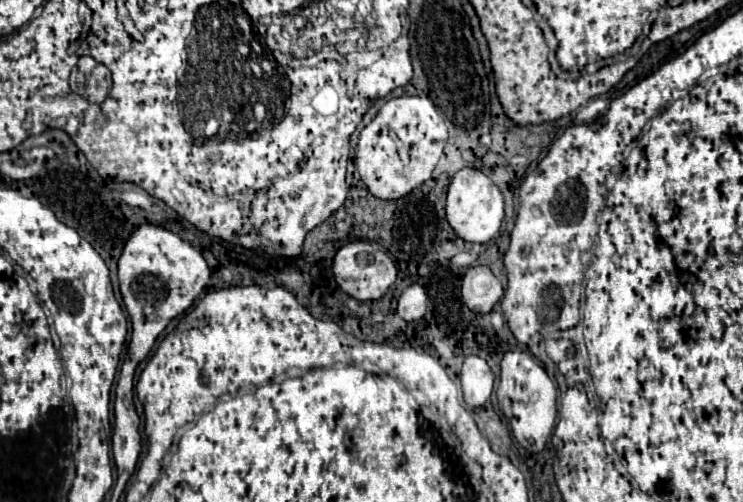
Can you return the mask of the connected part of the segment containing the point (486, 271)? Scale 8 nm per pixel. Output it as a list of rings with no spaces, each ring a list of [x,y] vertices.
[[[470,267],[462,281],[462,301],[474,313],[490,313],[502,297],[502,285],[490,267]]]

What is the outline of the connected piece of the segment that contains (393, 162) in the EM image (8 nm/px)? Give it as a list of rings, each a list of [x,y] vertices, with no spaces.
[[[408,95],[390,99],[360,131],[360,141],[356,145],[356,167],[360,179],[378,199],[404,197],[430,179],[446,139],[448,129],[445,117],[430,99]]]

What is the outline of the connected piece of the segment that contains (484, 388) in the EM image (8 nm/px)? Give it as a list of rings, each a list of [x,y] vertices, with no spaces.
[[[470,355],[464,359],[460,381],[464,391],[464,401],[470,407],[480,407],[490,399],[494,387],[494,373],[490,371],[488,363],[482,357]]]

